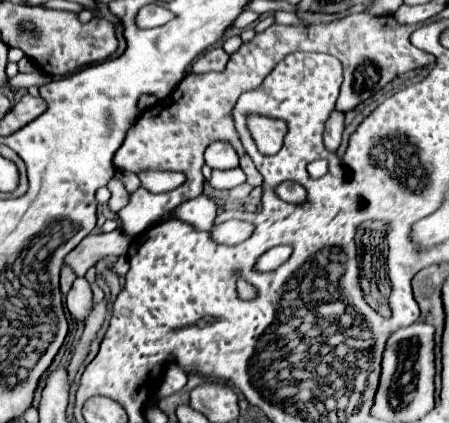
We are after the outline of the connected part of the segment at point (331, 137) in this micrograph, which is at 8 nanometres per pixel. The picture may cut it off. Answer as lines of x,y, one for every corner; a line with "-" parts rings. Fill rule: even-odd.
333,109
325,123
325,147
329,151
337,151
337,147
341,143
341,133
343,133
343,115
341,115
341,111

